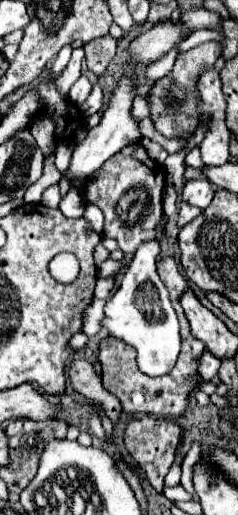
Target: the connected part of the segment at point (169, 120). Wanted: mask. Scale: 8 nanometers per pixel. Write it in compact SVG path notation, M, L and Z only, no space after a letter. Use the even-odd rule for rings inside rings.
M215 40L195 46L189 52L179 52L171 74L159 78L147 92L149 118L153 120L155 130L165 138L191 138L197 130L197 76L201 74L201 68L213 68L219 56L221 44Z

